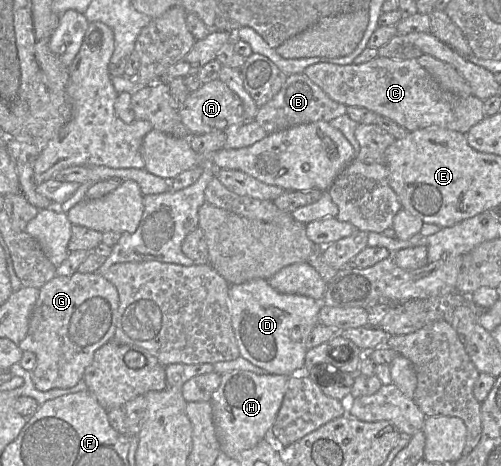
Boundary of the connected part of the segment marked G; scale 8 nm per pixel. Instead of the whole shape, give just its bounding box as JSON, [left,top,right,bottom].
[18,272,118,392]

